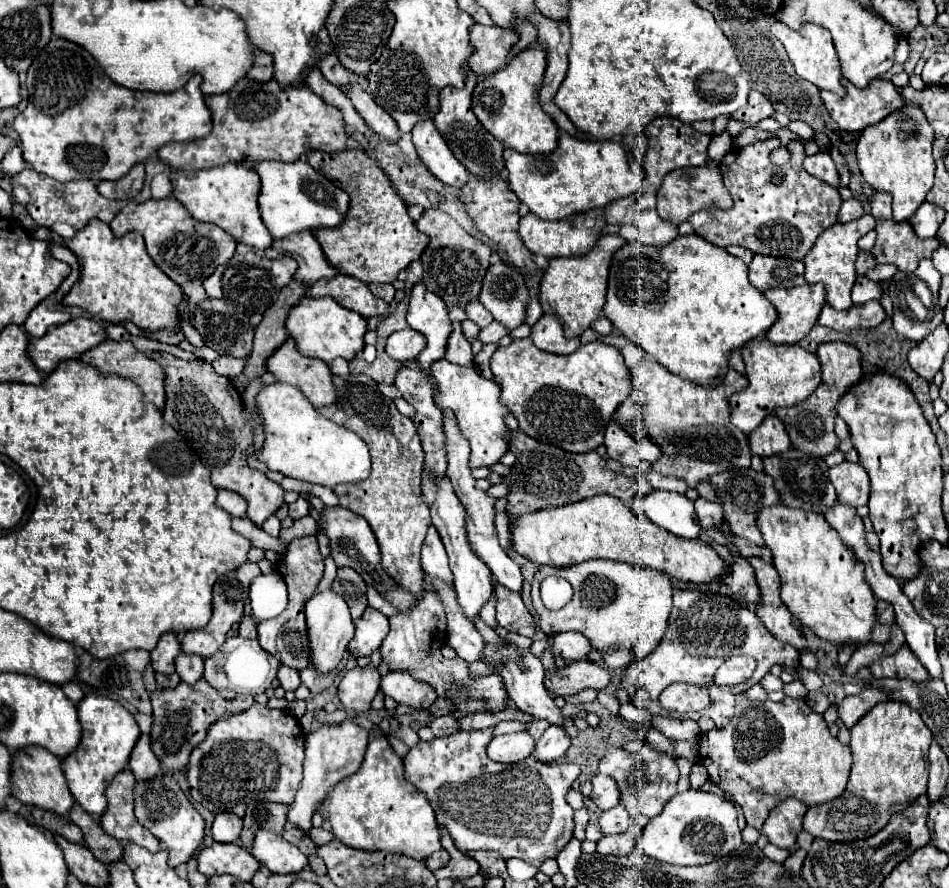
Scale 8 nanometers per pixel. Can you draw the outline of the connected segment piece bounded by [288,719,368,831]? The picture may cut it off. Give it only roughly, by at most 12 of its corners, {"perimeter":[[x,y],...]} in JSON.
{"perimeter":[[352,719],[306,737],[288,821],[308,831],[326,793],[362,765],[368,731]]}

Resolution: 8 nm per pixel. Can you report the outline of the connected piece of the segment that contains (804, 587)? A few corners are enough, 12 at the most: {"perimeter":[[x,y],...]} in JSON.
{"perimeter":[[814,511],[756,525],[790,613],[832,643],[868,643],[864,567]]}

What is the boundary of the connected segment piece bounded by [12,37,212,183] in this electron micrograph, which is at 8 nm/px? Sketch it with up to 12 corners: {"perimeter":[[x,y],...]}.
{"perimeter":[[52,37],[12,129],[56,181],[116,181],[212,131],[200,75],[112,83]]}

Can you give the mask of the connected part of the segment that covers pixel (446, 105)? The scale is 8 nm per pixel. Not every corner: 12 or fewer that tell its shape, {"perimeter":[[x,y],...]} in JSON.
{"perimeter":[[478,73],[440,91],[434,123],[474,175],[502,173],[504,145],[472,111]]}

